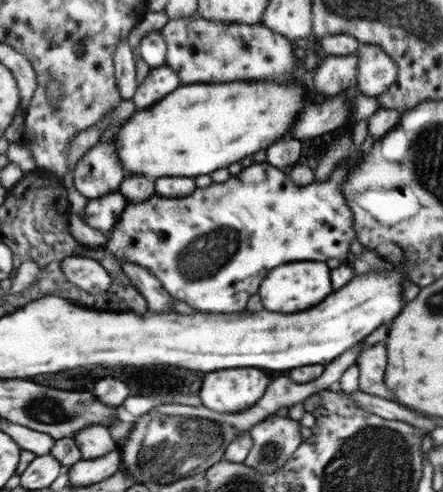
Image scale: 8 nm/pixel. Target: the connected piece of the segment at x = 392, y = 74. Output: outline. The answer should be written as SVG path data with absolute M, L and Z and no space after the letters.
M362 44L356 54L358 70L354 81L361 94L377 97L396 82L396 63L380 46Z

